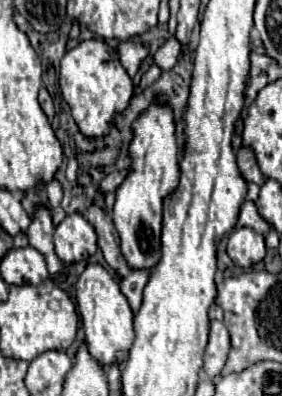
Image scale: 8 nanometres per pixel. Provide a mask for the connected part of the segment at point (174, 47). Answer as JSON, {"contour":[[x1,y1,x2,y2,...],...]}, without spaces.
{"contour":[[170,37,156,53,154,53,154,63,162,69,162,71,168,71,176,65,180,57,180,43,176,41,176,37]]}

